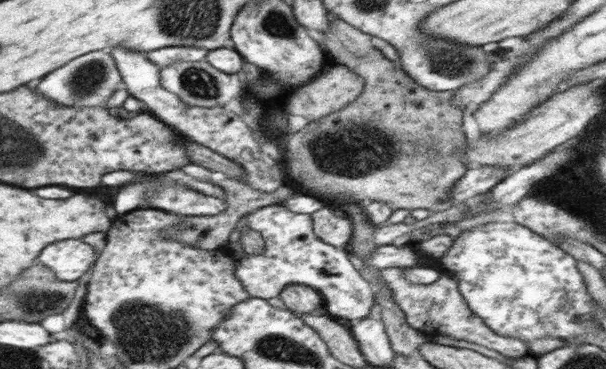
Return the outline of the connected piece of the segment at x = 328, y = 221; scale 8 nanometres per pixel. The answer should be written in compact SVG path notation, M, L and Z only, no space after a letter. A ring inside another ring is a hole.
M329 207L310 214L315 237L337 248L348 248L352 241L354 228L348 218L338 218Z

